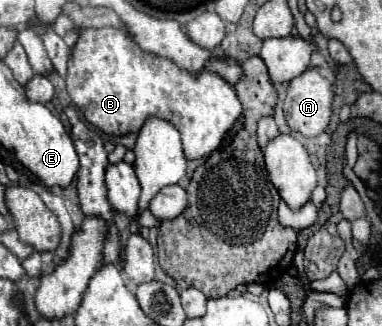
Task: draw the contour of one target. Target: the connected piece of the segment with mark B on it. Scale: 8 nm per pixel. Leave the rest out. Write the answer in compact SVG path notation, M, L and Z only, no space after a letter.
M115 27L85 29L79 35L79 41L69 61L69 77L65 79L71 101L83 111L85 119L95 127L99 127L101 131L109 135L125 135L131 131L137 133L147 117L169 119L181 131L187 159L203 159L211 155L221 145L225 133L233 127L233 123L241 115L239 97L223 77L213 73L189 73L185 69L179 69L171 59L143 51L131 39L129 33Z

